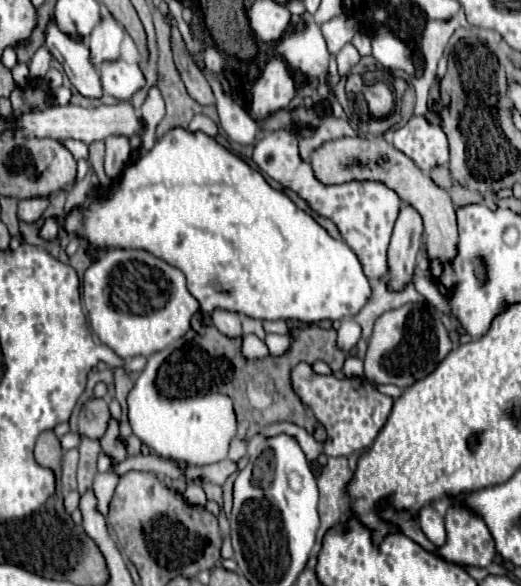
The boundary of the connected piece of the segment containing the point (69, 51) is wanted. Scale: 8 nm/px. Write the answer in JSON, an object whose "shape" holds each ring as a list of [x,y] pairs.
{"shape":[[[50,18],[46,22],[46,46],[62,64],[66,76],[80,94],[88,98],[102,96],[98,70],[90,62],[90,50],[82,38],[70,38],[70,34],[62,34],[54,18]]]}

